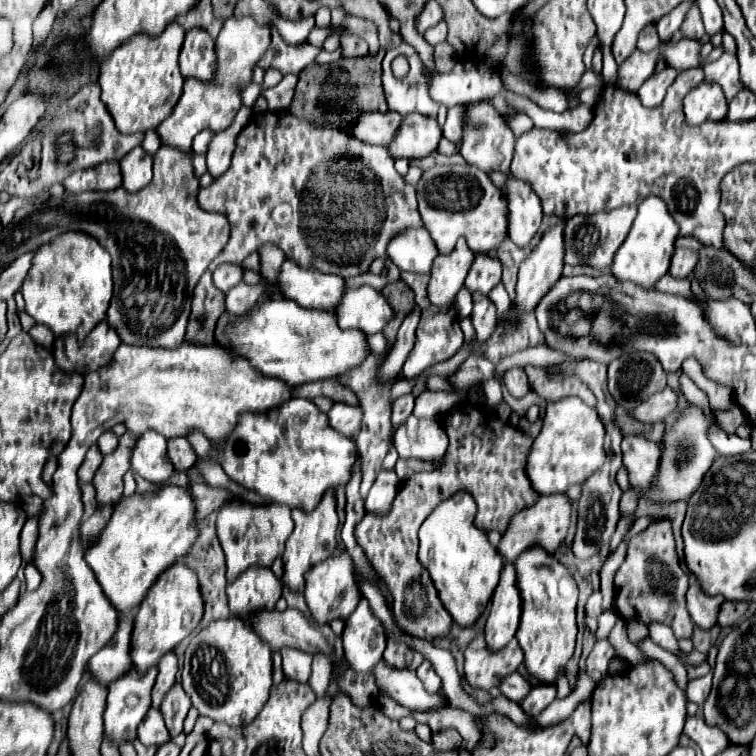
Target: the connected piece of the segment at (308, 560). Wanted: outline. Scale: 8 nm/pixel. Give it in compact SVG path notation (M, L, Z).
M326 492L326 496L322 496L318 508L314 512L310 512L310 514L306 514L306 512L292 512L292 520L294 520L294 532L286 540L286 550L282 554L282 564L284 564L282 582L292 592L304 592L304 574L314 564L326 560L326 556L332 556L336 546L338 546L338 540L336 540L336 532L338 532L336 494L334 492Z

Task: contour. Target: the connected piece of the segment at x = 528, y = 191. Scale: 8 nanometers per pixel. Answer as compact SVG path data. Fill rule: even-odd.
M510 178L504 188L510 196L510 240L524 248L540 228L542 202L524 180Z

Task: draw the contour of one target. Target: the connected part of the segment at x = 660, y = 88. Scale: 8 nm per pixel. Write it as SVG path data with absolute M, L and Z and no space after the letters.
M672 66L664 68L662 72L652 74L652 76L640 86L640 90L638 90L638 96L640 96L642 104L646 104L646 106L658 106L658 104L662 104L662 100L664 100L668 88L674 84L674 80L676 80L678 74L680 74L680 72L678 72L676 68L672 68Z

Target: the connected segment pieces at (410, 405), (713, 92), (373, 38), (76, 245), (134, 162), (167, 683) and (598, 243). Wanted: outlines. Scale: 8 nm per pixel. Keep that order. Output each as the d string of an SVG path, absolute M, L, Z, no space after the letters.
M412 392L400 396L398 400L394 400L392 403L392 419L394 420L394 424L397 424L392 425L394 433L398 429L398 426L412 414L412 410L414 410L414 394Z
M704 80L684 98L684 114L688 124L702 124L706 120L722 120L728 114L728 100L716 82Z
M352 16L352 18L348 18L348 22L344 24L344 30L342 30L342 32L358 32L358 36L362 36L362 38L368 42L370 50L378 52L378 48L380 48L376 24L370 22L370 20L364 20L364 18Z
M62 232L52 242L34 250L32 268L22 284L26 312L46 324L56 336L76 334L80 340L106 318L112 298L112 266L110 254L98 240L86 232Z
M142 146L128 152L120 160L122 178L124 178L122 186L128 192L136 192L138 188L144 188L152 180L152 164L154 164L154 156L146 156Z
M166 652L166 656L162 656L162 660L158 664L158 676L156 676L156 684L154 684L154 690L152 690L152 706L154 708L160 706L164 694L176 682L176 672L178 672L176 654L174 652Z
M622 206L612 212L598 212L592 216L582 216L582 214L572 216L564 224L564 248L566 248L564 262L574 266L582 262L590 264L592 260L592 268L598 268L598 270L610 268L616 250L622 246L624 238L632 228L634 218L636 218L636 208L630 208L630 206Z

